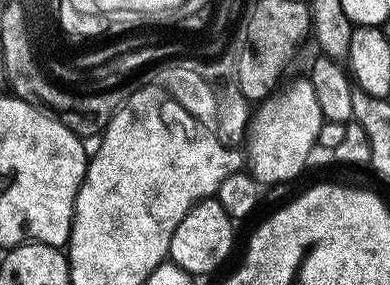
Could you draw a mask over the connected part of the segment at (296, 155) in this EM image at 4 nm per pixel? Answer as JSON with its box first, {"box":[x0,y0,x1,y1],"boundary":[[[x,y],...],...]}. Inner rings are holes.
{"box":[249,79,323,186],"boundary":[[[308,79],[297,81],[281,98],[276,98],[277,106],[269,113],[269,118],[265,121],[265,126],[257,133],[257,138],[253,141],[253,150],[249,153],[251,172],[262,186],[281,185],[284,181],[293,181],[305,169],[305,164],[309,161],[313,149],[318,148],[317,136],[321,130],[323,120],[319,111],[319,99],[315,99],[315,87]]]}

